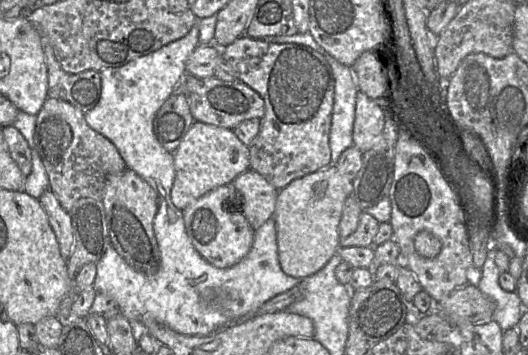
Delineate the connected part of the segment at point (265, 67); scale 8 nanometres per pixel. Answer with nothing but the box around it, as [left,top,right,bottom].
[220,35,335,191]

